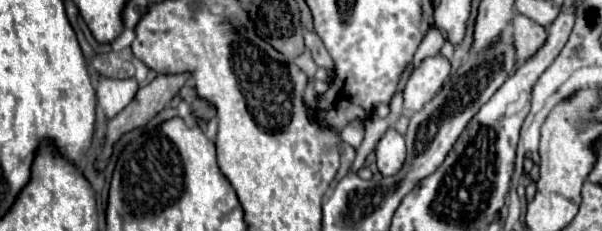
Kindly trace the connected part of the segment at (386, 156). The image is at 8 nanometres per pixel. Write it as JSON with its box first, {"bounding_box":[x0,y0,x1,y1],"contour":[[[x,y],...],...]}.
{"bounding_box":[377,127,405,177],"contour":[[[391,127],[377,143],[377,167],[383,177],[389,177],[397,173],[403,167],[403,163],[405,163],[405,141]]]}

